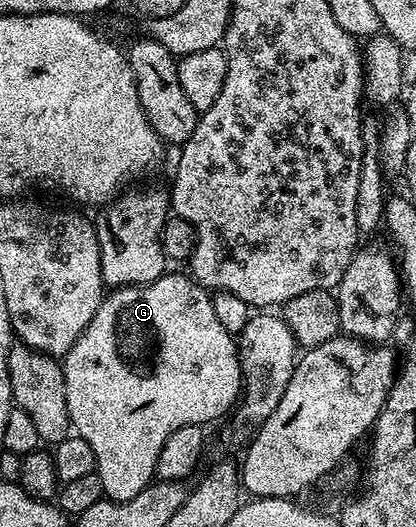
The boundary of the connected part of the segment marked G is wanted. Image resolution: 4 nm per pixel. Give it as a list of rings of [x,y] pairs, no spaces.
[[[165,273],[157,281],[145,285],[117,287],[108,290],[103,296],[97,313],[93,313],[93,321],[89,321],[89,325],[83,330],[81,337],[77,337],[75,344],[67,350],[66,355],[62,356],[61,359],[71,426],[74,434],[80,435],[85,441],[89,441],[95,458],[94,474],[99,476],[104,496],[115,503],[124,503],[137,497],[137,493],[144,491],[153,482],[157,475],[157,461],[161,457],[163,443],[169,441],[169,437],[173,433],[177,433],[177,429],[208,425],[207,423],[221,418],[223,414],[226,416],[236,406],[241,395],[243,374],[239,368],[239,348],[233,336],[221,326],[221,321],[217,321],[217,313],[213,313],[212,292],[195,282],[190,274],[171,274]]]

